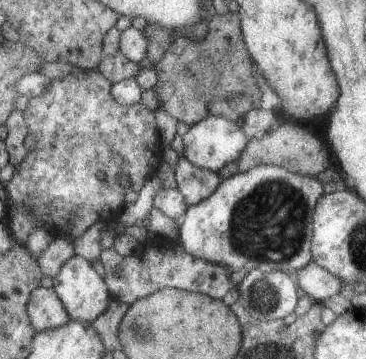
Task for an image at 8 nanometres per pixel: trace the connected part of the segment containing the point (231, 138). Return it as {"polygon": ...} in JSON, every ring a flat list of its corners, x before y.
{"polygon":[[208,116,197,124,192,124,190,130,183,136,184,156,193,166,220,172,230,162,240,159,246,149,248,138,238,123,224,116]]}

